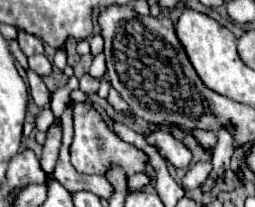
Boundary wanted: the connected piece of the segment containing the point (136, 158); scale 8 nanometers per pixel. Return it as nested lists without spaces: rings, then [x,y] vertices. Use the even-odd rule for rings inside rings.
[[[87,101],[69,103],[73,109],[73,143],[71,143],[71,163],[79,173],[85,175],[105,175],[111,167],[119,167],[127,177],[143,171],[149,165],[149,157],[131,143],[125,143],[101,117],[101,113]]]

